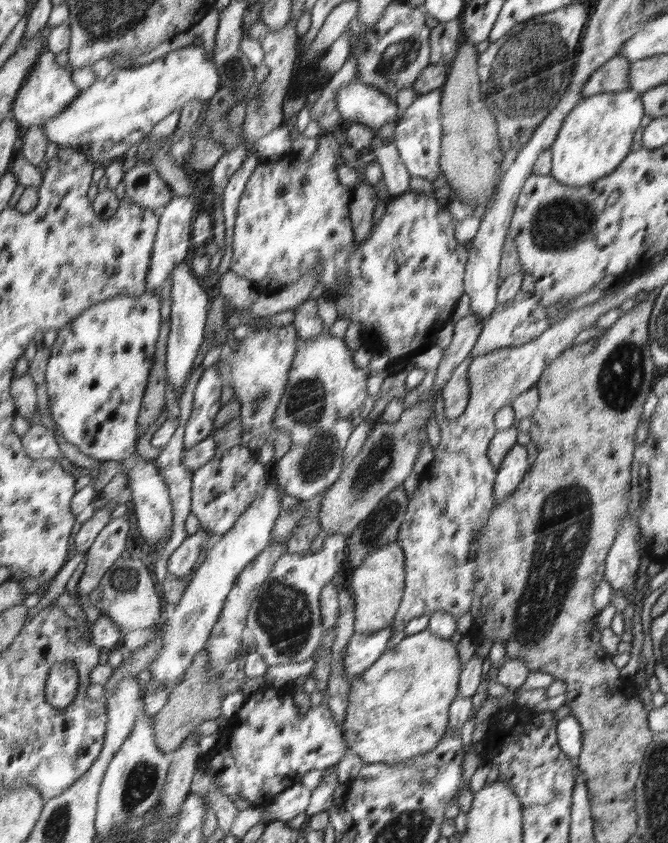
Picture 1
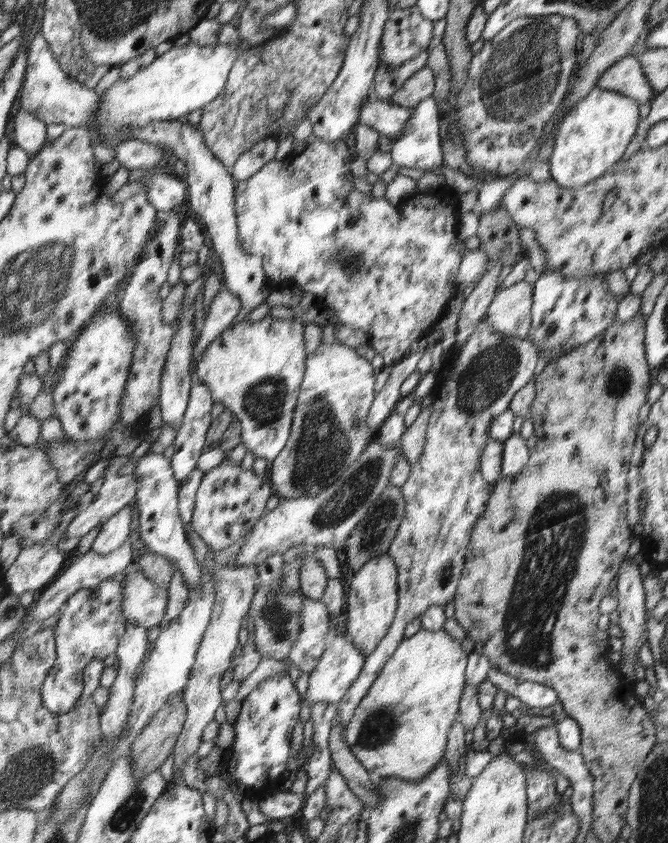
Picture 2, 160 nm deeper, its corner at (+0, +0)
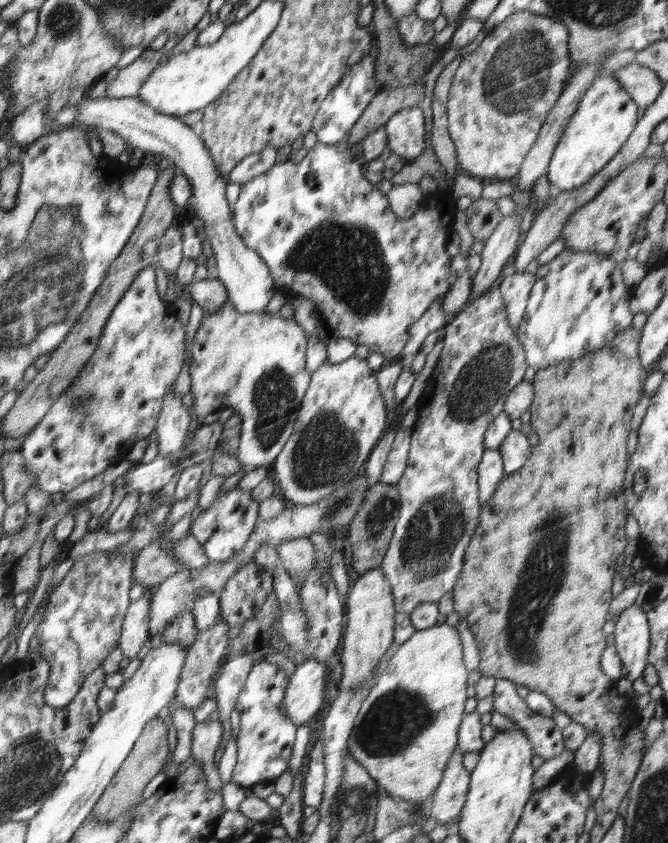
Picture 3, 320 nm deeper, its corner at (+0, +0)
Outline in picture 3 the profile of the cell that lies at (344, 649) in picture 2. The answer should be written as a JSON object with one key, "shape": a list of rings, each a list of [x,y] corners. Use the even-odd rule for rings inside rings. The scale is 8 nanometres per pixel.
{"shape":[[[311,658],[295,669],[283,700],[283,714],[294,724],[300,725],[320,714],[318,710],[324,704],[326,678],[330,667],[327,662]]]}

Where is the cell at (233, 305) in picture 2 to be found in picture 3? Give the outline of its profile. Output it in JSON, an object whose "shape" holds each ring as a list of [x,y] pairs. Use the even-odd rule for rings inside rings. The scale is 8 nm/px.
{"shape":[[[218,279],[192,281],[184,286],[183,294],[200,304],[203,316],[217,311],[227,300],[225,286]]]}

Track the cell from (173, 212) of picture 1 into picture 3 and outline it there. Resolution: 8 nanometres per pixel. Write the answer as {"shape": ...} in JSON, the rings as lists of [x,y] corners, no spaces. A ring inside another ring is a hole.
{"shape":[[[156,262],[147,266],[126,289],[110,313],[98,348],[94,349],[88,362],[80,369],[72,384],[51,404],[48,412],[34,426],[34,430],[25,435],[21,452],[27,470],[35,476],[35,486],[44,492],[67,493],[80,484],[92,480],[112,466],[112,462],[124,460],[134,442],[146,438],[154,432],[159,420],[166,392],[170,384],[176,380],[182,363],[186,346],[166,346],[170,342],[168,332],[164,332],[166,308],[162,306],[160,294],[156,292]]]}

